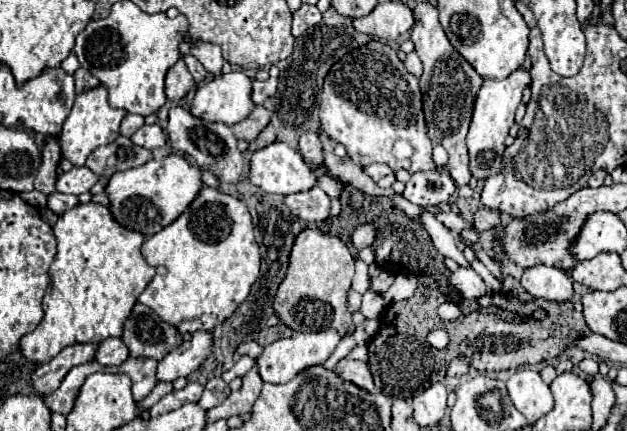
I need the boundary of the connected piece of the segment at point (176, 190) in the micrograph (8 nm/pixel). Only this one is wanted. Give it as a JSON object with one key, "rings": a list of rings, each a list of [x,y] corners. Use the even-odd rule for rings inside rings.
{"rings":[[[169,154],[161,162],[149,160],[143,166],[115,172],[105,186],[105,194],[109,198],[109,212],[121,226],[141,232],[143,236],[153,236],[181,216],[195,200],[201,186],[201,170],[191,166],[183,156]]]}

